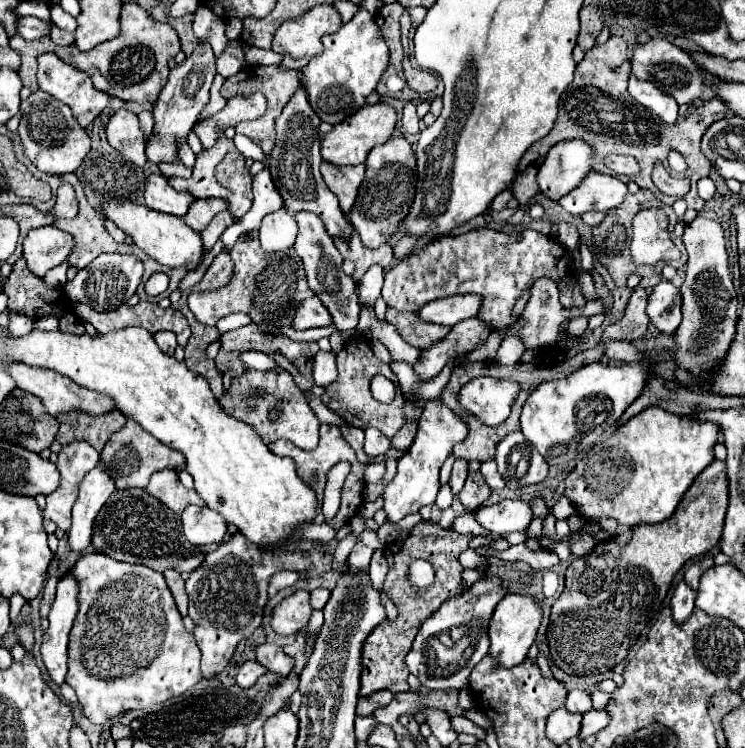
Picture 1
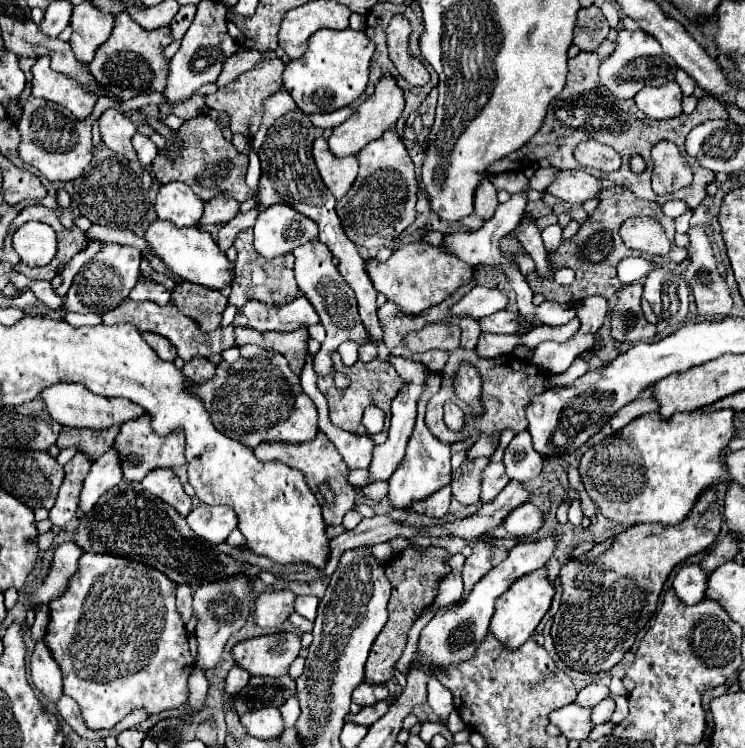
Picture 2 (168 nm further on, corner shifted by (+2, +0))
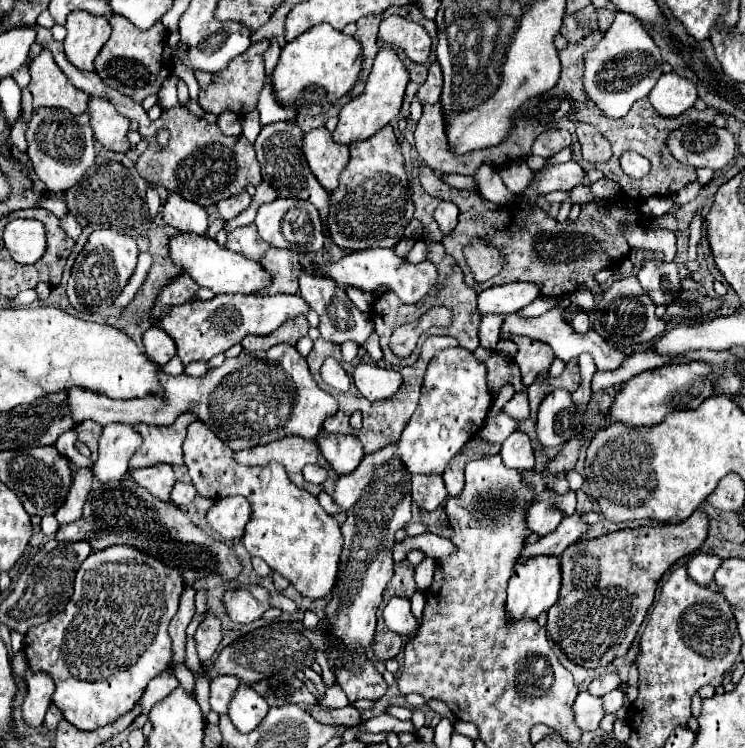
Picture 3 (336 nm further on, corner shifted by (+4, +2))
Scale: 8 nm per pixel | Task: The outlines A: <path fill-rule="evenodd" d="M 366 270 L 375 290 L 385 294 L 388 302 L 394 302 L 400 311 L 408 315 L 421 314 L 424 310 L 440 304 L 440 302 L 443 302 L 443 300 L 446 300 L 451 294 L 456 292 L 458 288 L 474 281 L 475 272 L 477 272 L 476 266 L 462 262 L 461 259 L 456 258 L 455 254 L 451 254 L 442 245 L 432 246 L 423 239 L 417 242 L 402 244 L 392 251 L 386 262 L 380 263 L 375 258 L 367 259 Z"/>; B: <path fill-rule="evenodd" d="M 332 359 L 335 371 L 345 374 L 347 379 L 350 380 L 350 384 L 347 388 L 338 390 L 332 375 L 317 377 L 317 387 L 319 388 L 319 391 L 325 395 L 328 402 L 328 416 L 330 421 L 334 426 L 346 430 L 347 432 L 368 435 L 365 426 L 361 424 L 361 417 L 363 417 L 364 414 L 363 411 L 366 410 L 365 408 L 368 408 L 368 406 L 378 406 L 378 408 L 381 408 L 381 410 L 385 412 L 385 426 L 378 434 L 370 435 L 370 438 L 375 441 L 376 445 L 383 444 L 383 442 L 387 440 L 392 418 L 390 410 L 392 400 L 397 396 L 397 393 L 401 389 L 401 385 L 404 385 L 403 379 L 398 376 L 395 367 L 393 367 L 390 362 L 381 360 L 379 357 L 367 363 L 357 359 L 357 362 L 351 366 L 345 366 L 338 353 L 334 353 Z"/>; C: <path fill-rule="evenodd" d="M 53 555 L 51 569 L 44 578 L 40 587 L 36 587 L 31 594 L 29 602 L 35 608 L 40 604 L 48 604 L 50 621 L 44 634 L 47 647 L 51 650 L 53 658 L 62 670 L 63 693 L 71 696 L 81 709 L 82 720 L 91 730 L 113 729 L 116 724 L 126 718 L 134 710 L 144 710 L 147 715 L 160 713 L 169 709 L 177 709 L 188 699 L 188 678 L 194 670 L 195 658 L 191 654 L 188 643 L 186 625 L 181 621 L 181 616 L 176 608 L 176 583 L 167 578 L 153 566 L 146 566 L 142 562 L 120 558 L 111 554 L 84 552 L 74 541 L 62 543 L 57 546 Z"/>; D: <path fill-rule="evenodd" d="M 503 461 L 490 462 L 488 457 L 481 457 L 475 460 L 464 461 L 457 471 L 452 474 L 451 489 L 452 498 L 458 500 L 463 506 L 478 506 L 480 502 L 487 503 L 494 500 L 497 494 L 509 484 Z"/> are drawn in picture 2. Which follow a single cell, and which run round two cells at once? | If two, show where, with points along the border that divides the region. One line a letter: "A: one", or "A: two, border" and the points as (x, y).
A: one
B: one
C: two, border (84, 552), (78, 558), (77, 568), (66, 582), (65, 588), (49, 605)
D: two, border (489, 461), (482, 470), (481, 475), (480, 499), (482, 501)

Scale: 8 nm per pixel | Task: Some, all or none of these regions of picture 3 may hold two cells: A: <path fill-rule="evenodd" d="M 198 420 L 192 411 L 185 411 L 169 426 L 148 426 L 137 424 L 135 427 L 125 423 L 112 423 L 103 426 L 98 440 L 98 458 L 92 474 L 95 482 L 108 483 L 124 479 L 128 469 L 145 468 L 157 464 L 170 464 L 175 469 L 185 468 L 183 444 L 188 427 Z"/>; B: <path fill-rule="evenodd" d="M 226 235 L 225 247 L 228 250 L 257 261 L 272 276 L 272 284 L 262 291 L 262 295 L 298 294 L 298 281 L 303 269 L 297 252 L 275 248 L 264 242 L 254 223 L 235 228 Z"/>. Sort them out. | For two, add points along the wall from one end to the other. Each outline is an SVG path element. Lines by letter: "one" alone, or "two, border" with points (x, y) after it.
A: two, border (134, 427), (141, 436), (141, 442), (130, 456), (129, 468)
B: one

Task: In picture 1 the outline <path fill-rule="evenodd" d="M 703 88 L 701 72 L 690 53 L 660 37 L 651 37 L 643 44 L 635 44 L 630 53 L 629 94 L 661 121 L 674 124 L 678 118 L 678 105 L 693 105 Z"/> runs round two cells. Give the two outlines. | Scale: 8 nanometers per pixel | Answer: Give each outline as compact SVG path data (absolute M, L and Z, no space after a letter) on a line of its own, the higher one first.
M651 37L645 43L637 43L630 53L630 75L638 81L648 81L675 98L677 105L693 105L703 90L701 72L698 65L682 48L667 39Z
M630 75L628 91L638 104L655 113L661 121L670 125L677 121L678 105L675 98L651 84L651 82L638 81L637 78Z

